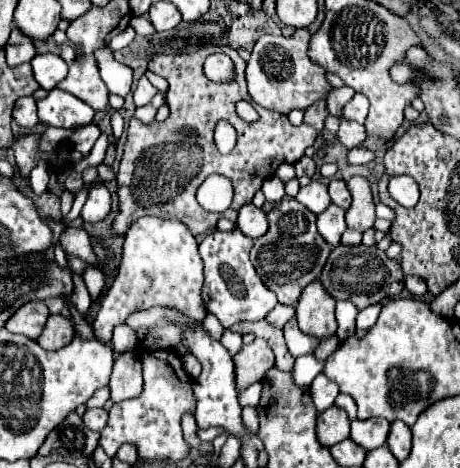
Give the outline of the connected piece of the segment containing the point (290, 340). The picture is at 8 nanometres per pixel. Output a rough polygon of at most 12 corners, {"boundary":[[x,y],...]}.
{"boundary":[[297,319],[287,321],[287,347],[293,357],[313,353],[319,339],[303,335]]}

